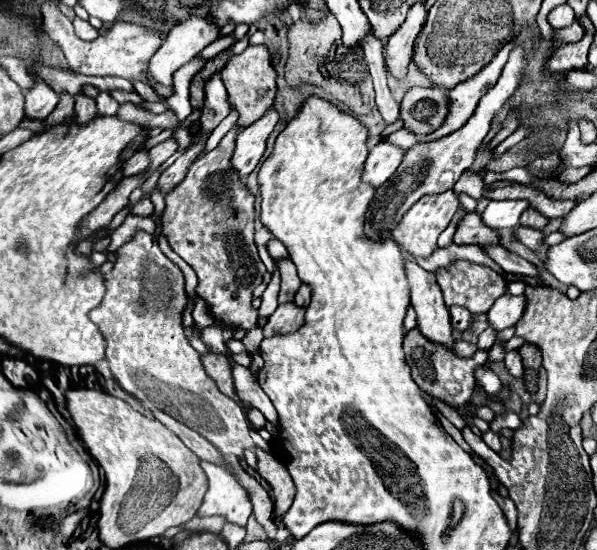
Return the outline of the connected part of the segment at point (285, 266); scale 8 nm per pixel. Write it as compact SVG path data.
M280 259L278 261L280 273L282 273L282 283L280 283L280 293L278 293L278 303L290 303L298 291L298 287L302 285L302 281L298 279L296 267L292 265L290 259Z

